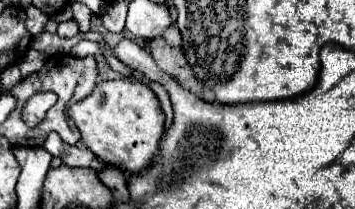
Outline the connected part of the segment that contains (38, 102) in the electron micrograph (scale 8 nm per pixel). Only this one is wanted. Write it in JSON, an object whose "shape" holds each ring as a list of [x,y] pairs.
{"shape":[[[51,91],[34,94],[22,109],[22,119],[29,126],[35,128],[45,118],[47,110],[57,102],[57,96]]]}

